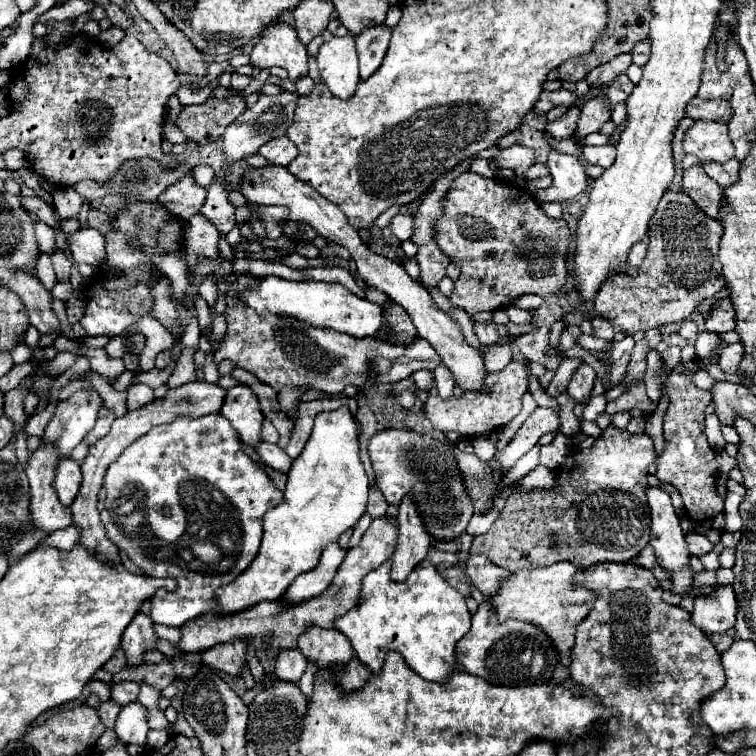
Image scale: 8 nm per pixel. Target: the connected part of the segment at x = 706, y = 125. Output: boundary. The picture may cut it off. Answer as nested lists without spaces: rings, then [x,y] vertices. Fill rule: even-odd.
[[[696,120],[684,132],[682,146],[684,152],[696,154],[700,162],[724,162],[728,158],[734,158],[734,144],[728,138],[728,128],[722,120]]]

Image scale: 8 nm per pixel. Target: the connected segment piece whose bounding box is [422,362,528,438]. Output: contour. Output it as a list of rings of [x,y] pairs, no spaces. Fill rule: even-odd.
[[[510,362],[500,372],[490,372],[484,380],[484,390],[464,392],[462,396],[440,398],[436,384],[428,390],[428,400],[422,406],[422,414],[430,420],[438,432],[458,432],[462,438],[474,438],[480,434],[496,432],[508,424],[522,410],[522,394],[528,390],[528,374],[520,362]]]

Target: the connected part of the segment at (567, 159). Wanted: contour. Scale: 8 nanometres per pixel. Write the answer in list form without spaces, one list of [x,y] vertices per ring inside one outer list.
[[[550,150],[548,168],[550,168],[550,176],[554,182],[550,188],[534,194],[540,202],[566,202],[586,190],[588,186],[586,172],[578,156]]]

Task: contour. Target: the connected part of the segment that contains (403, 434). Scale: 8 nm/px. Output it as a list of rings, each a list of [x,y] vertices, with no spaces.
[[[386,430],[374,434],[370,440],[370,458],[376,472],[376,484],[386,496],[388,504],[400,504],[402,496],[412,492],[418,512],[424,518],[428,534],[440,540],[454,540],[466,532],[466,524],[474,510],[468,494],[464,492],[456,460],[436,432],[416,434],[406,430]]]

